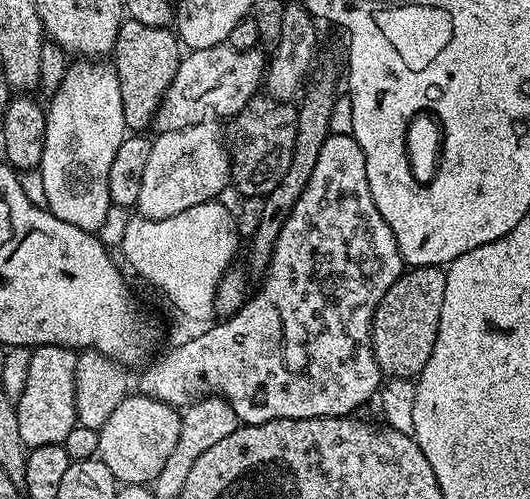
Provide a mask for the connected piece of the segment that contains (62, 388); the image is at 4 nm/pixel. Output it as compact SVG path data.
M38 344L32 349L30 369L27 373L27 384L23 387L22 396L17 400L17 417L19 418L19 438L25 443L26 449L38 448L47 444L64 444L67 434L77 427L77 411L75 410L75 368L77 366L77 352L71 348L64 348L58 344Z

